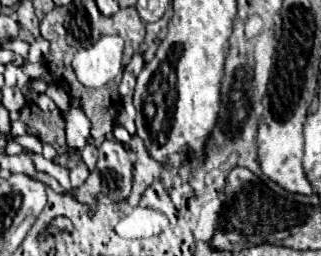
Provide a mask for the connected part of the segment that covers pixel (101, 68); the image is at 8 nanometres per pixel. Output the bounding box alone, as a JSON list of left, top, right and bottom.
[73,36,123,88]

